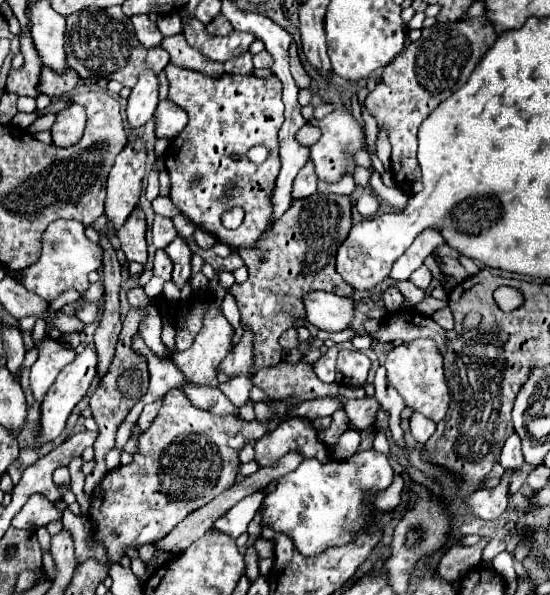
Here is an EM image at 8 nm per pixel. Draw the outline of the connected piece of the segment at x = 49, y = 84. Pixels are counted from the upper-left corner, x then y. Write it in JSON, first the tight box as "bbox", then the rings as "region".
{"bbox":[39,68,79,98],"region":[[[43,68],[39,90],[45,92],[47,96],[51,96],[51,98],[61,98],[63,94],[71,92],[77,86],[77,78],[79,76],[75,74],[75,70],[67,72],[67,76],[55,76],[55,72],[47,72]]]}

